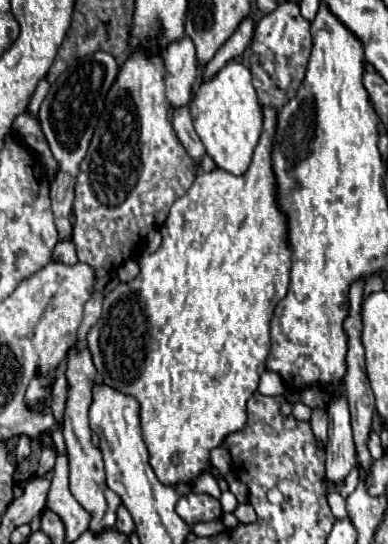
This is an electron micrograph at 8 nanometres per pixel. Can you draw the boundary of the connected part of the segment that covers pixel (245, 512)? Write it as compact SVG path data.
M249 502L239 503L234 511L234 515L239 523L242 524L250 524L257 520L257 515Z

